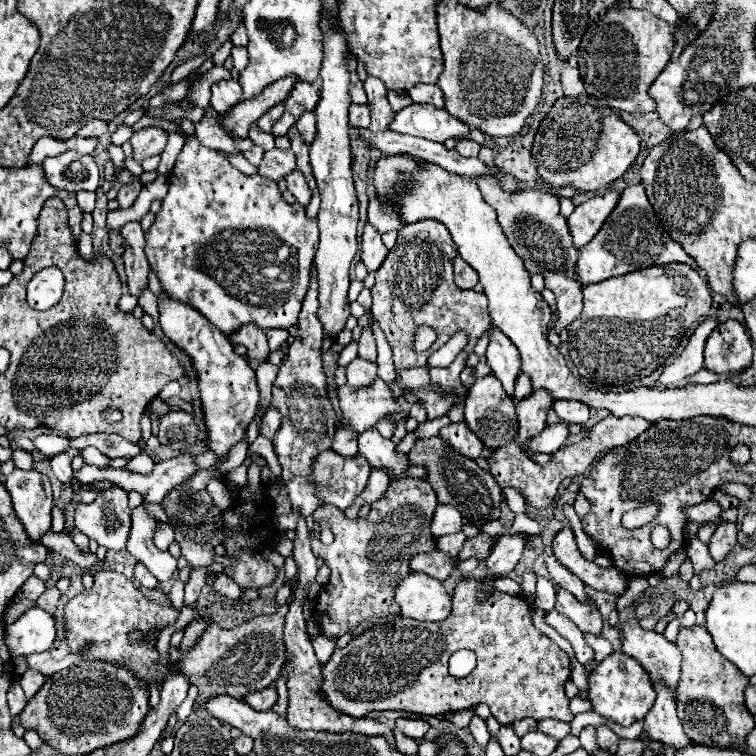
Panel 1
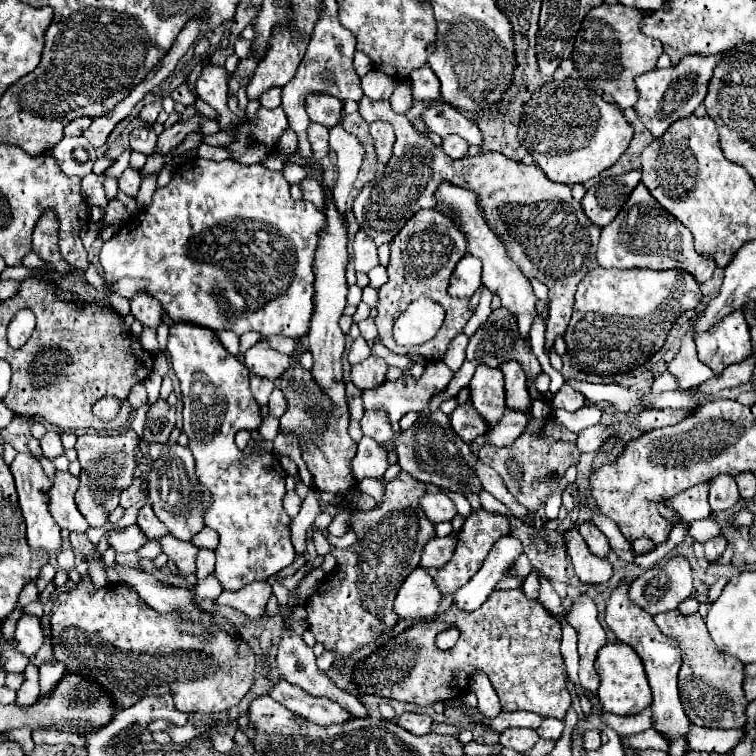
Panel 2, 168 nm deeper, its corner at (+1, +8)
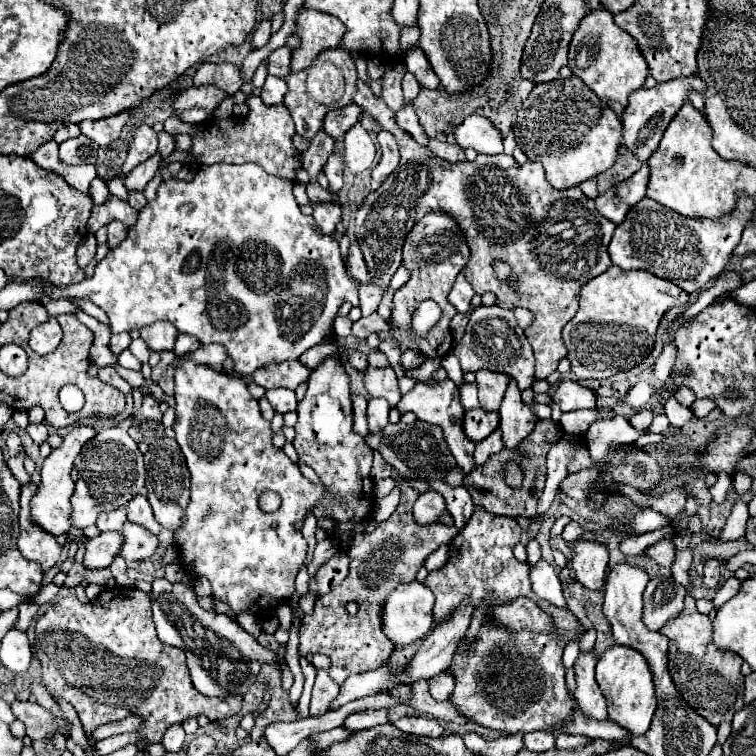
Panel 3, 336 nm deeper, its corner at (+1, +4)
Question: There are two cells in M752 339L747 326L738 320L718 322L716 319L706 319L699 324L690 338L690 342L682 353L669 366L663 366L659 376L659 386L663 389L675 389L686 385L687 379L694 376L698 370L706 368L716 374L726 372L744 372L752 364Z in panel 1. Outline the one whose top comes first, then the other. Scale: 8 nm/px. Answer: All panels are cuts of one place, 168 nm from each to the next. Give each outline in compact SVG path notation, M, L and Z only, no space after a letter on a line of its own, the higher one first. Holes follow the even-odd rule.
M706 319L699 324L682 353L669 366L663 366L659 376L659 386L663 389L675 389L686 385L687 379L694 376L704 366L705 344L718 326L716 319Z
M738 320L719 322L705 344L704 366L710 372L744 372L752 364L752 339L747 326Z

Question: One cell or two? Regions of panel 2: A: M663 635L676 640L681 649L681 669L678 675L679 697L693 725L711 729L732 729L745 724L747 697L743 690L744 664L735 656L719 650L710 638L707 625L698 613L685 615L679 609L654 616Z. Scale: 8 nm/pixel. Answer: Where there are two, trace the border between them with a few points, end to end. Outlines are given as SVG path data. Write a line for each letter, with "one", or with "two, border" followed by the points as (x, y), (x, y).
A: one

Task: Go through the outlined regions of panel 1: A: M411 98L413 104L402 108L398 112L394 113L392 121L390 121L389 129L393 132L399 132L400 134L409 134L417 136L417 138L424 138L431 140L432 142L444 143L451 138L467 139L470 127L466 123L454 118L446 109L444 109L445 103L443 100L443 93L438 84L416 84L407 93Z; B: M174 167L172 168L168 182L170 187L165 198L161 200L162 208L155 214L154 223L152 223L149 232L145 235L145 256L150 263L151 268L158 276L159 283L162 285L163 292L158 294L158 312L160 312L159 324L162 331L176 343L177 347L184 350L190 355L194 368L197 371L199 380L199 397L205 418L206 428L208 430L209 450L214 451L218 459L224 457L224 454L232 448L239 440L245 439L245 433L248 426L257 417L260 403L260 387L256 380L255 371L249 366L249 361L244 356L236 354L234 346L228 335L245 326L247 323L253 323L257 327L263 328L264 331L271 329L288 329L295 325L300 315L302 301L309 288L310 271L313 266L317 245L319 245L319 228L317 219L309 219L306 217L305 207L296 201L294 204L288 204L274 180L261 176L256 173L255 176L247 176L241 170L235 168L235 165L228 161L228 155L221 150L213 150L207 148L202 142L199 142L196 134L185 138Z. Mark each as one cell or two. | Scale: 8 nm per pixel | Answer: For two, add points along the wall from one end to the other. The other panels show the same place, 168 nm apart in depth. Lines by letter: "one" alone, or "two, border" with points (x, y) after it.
A: two, border (414, 103), (432, 103), (438, 108), (443, 109)
B: two, border (163, 292), (165, 291), (181, 302), (189, 303), (227, 335)

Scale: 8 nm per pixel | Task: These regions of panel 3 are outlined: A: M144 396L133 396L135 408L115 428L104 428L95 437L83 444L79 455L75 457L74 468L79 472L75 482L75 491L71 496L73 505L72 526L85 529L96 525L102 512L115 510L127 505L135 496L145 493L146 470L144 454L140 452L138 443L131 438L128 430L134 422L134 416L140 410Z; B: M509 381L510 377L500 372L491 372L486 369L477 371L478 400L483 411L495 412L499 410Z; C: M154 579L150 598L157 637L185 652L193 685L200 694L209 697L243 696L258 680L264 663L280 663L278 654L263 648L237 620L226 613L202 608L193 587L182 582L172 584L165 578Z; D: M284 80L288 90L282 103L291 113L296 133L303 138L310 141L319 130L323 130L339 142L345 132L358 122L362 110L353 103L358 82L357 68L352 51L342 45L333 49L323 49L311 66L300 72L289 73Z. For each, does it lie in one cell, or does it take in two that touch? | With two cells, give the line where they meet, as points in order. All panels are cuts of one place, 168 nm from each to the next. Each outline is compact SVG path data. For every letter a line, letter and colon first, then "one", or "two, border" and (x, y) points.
A: one
B: one
C: one
D: two, border (352, 103), (331, 109), (322, 118), (322, 129)

